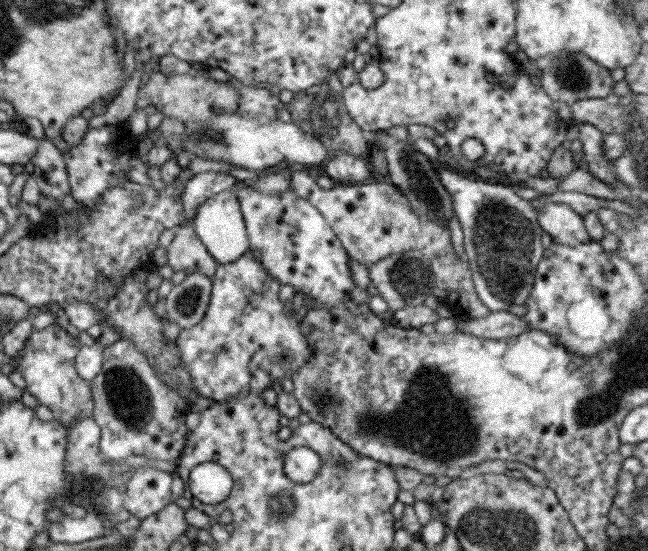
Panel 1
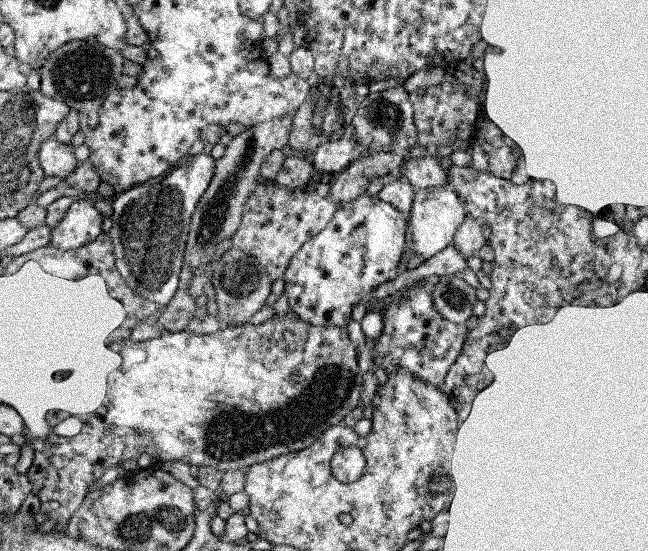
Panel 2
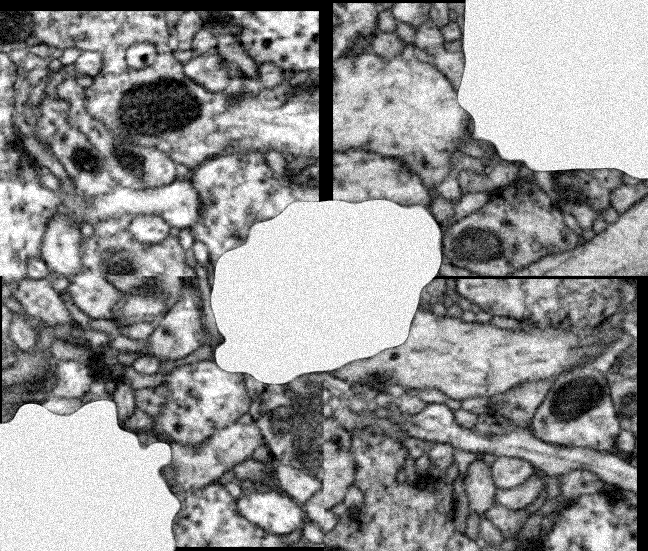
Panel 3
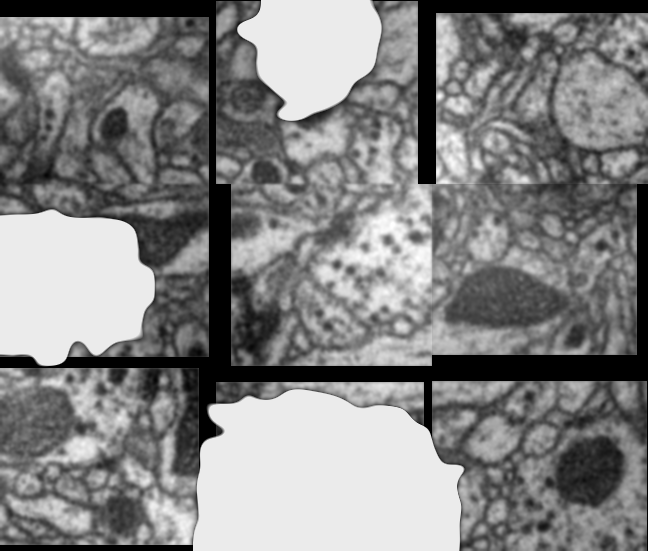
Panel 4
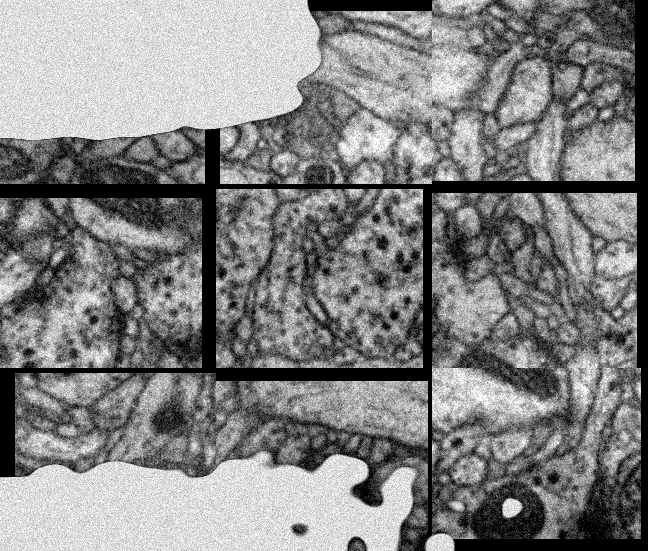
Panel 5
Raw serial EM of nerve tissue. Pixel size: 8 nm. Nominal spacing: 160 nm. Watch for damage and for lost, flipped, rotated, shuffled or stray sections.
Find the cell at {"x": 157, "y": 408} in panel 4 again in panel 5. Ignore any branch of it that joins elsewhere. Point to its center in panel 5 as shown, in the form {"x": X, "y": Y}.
{"x": 111, "y": 411}

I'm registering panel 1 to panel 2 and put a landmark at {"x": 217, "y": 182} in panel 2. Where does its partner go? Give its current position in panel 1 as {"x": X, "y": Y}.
{"x": 430, "y": 182}

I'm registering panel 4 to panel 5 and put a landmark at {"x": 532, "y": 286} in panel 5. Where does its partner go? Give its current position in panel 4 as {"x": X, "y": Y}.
{"x": 522, "y": 195}

